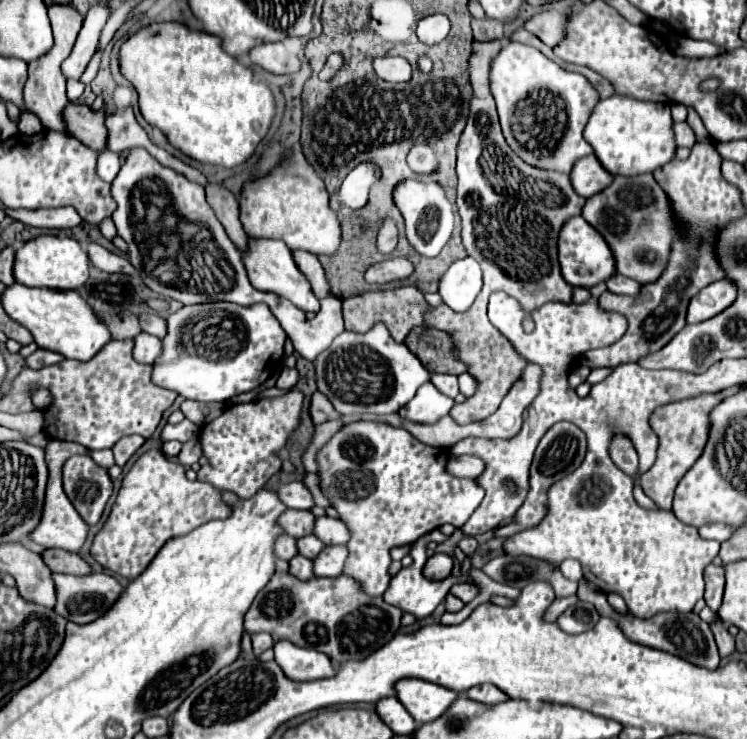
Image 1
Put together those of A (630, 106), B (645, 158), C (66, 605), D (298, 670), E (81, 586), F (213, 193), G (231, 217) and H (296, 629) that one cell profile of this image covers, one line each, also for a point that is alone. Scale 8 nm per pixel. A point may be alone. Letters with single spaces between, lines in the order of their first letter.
A B
C E
D
F G
H

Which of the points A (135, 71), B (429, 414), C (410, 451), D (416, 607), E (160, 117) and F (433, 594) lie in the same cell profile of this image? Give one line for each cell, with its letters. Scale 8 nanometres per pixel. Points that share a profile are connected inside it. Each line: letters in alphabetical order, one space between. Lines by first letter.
A E
B
C
D F

